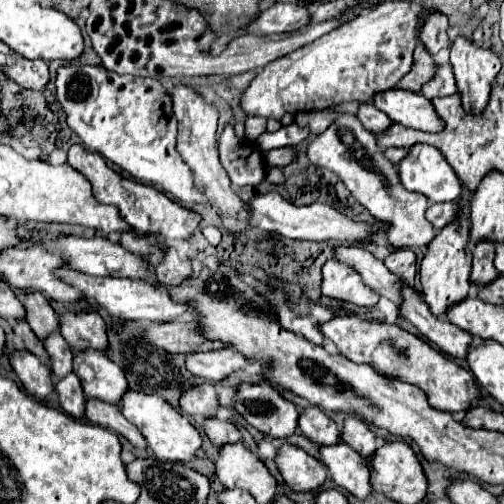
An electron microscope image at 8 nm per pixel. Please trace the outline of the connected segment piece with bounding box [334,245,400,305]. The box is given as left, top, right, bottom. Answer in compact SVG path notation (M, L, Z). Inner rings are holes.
M336 247L334 259L338 263L344 263L348 267L352 267L362 281L374 289L378 295L388 297L394 305L400 303L400 295L398 295L398 285L396 285L396 275L388 271L388 267L376 259L370 251L362 249L362 247Z

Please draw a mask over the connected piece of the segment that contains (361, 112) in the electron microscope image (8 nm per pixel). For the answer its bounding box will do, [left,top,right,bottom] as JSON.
[356,103,390,133]

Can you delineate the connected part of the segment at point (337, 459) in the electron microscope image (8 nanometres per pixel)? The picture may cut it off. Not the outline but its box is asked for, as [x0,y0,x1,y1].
[320,445,372,499]

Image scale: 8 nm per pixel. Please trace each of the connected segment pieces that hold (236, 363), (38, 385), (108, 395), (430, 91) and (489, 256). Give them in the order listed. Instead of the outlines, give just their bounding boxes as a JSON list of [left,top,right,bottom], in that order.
[[186,347,248,381],[10,349,54,401],[74,351,128,405],[420,65,456,99],[472,239,498,283]]

